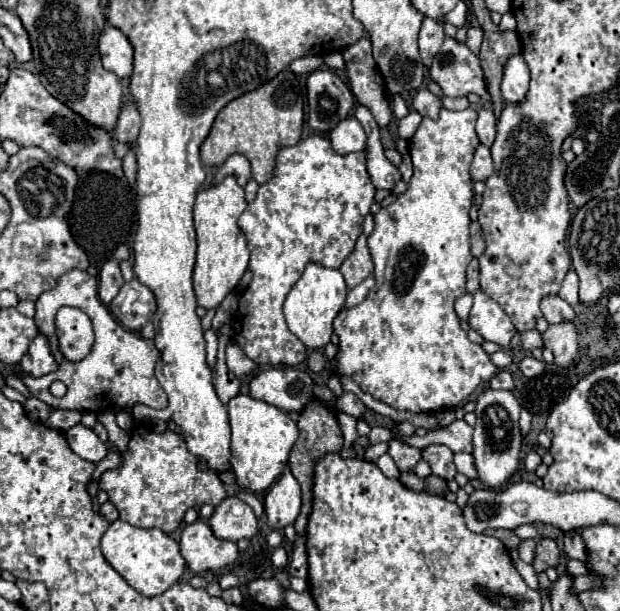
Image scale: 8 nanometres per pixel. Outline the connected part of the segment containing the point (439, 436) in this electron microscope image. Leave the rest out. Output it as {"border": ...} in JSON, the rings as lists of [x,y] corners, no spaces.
{"border":[[[455,420],[445,428],[435,428],[429,430],[423,438],[413,434],[407,436],[405,442],[417,448],[427,448],[433,444],[443,444],[453,452],[471,452],[473,444],[471,444],[471,436],[473,436],[473,428],[465,422],[465,420]]]}

